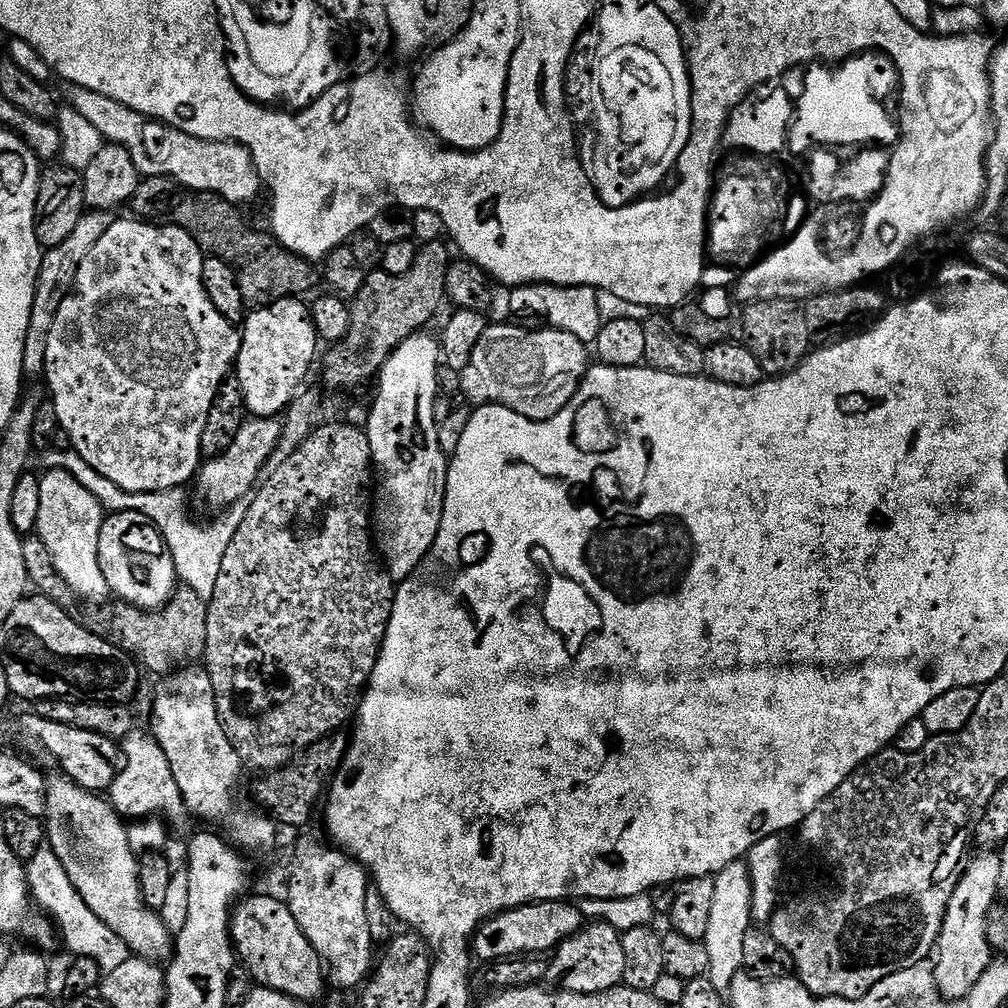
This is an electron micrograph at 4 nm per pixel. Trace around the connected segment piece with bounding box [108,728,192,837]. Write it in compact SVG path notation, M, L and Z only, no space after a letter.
M133 728L121 741L120 749L122 765L108 791L109 801L115 810L128 818L142 818L160 813L166 816L171 828L178 835L187 837L191 833L192 815L182 798L165 751L155 737L145 729L142 731L140 728Z

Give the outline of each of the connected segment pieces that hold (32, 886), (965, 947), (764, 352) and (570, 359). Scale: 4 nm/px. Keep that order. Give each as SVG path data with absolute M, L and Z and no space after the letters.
M41 850L34 854L34 858L27 861L26 871L28 874L28 887L32 893L32 899L37 905L40 904L45 913L54 921L55 927L64 935L64 944L72 951L73 957L85 956L94 959L104 974L118 970L122 962L130 959L130 953L126 942L90 906L86 906L82 894L78 894L76 887L70 882L62 862L58 860L51 850Z
M995 851L985 852L988 852L985 856L978 857L972 865L969 863L963 869L942 922L938 941L940 961L936 968L934 964L934 979L940 995L947 1001L960 1000L969 995L994 960L993 950L986 938L986 918L1000 896L1000 857Z
M761 299L749 303L745 308L748 309L745 310L744 316L742 315L742 323L744 325L743 343L747 344L750 354L754 354L754 358L758 358L758 363L762 365L765 377L785 376L787 372L794 371L808 356L814 344L810 330L806 326L804 308L795 300Z
M493 323L482 338L478 338L471 363L495 403L505 404L531 420L549 420L561 412L574 398L590 367L589 345L572 333L549 326L540 327L531 332L512 324Z

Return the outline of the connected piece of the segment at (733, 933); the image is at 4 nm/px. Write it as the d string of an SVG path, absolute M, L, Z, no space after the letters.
M737 862L726 866L715 877L714 903L710 910L710 923L706 929L706 954L710 954L710 966L707 979L720 991L727 993L734 978L741 975L743 964L743 947L749 929L753 927L752 900L753 876L747 863Z

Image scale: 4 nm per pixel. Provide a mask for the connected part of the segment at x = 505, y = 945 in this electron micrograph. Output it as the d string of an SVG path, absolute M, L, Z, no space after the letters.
M542 900L539 904L523 904L520 908L499 912L485 920L472 937L471 951L477 961L483 962L511 960L525 954L548 954L563 940L579 932L585 924L586 917L580 913L579 907L567 900Z

